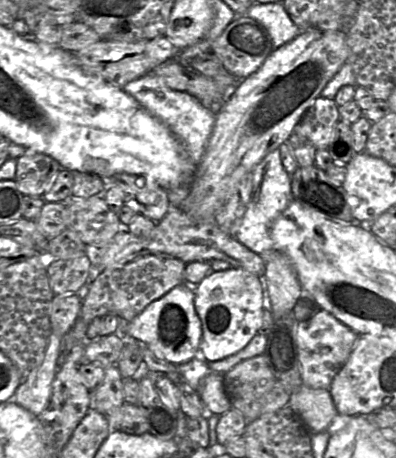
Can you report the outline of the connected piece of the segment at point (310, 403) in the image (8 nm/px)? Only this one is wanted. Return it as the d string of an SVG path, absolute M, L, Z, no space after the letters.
M302 385L293 392L289 406L298 413L311 433L326 431L338 415L329 389Z

